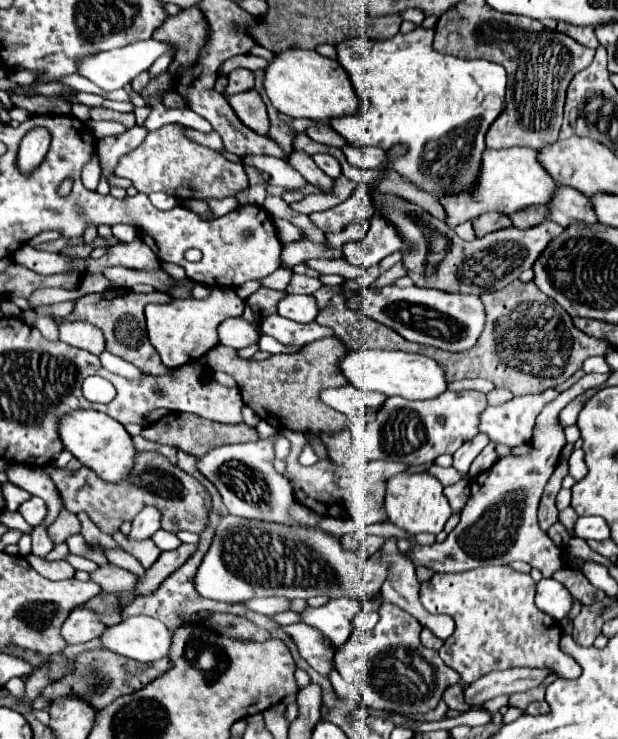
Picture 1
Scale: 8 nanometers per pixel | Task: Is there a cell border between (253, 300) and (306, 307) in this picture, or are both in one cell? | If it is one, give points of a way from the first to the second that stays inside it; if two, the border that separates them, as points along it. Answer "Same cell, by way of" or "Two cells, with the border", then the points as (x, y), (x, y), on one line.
Two cells, with the border (277, 314), (278, 303), (284, 297), (286, 297), (287, 294)

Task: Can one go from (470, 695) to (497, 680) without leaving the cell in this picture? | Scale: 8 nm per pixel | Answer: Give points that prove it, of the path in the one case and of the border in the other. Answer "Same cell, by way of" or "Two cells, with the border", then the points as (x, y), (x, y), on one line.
Same cell, by way of (482, 683)

